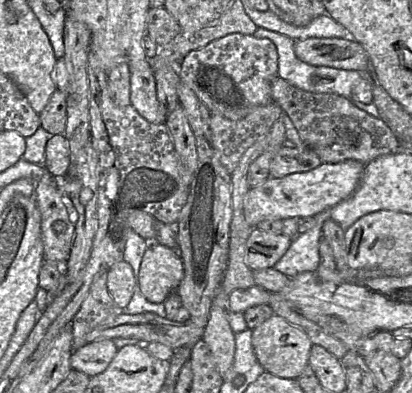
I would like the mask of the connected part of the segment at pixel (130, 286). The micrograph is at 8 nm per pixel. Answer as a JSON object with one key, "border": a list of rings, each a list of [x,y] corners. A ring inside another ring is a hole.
{"border":[[[124,260],[114,263],[108,270],[107,288],[119,308],[128,306],[137,289],[133,267]]]}

